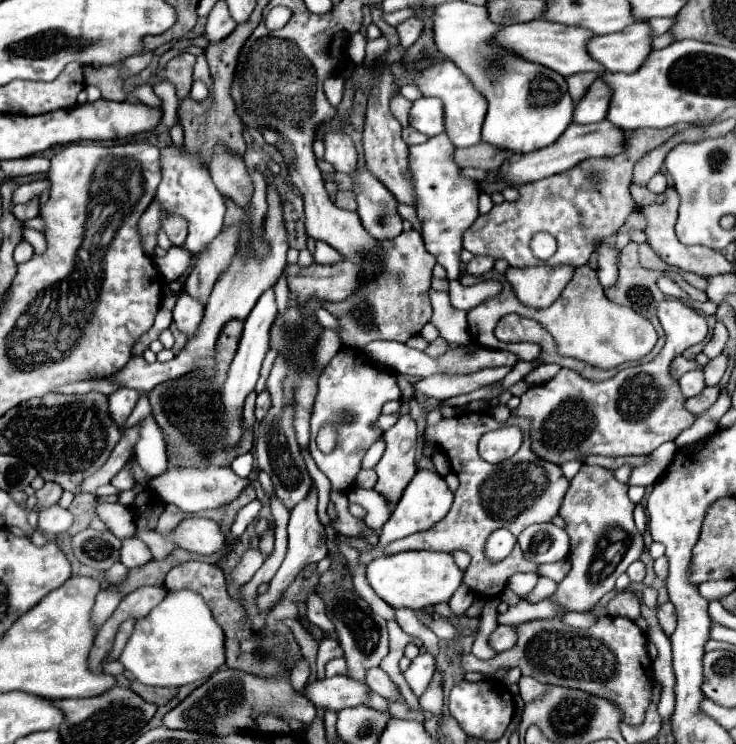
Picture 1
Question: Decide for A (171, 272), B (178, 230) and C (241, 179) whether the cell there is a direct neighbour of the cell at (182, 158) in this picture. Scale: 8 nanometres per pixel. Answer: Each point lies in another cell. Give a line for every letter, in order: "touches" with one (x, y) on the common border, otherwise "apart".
A: touches (188, 250)
B: touches (185, 223)
C: touches (213, 183)

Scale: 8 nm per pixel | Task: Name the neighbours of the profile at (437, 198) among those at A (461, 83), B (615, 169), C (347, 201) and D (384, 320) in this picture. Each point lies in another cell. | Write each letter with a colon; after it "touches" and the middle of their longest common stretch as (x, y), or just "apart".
A: touches (450, 139)
B: touches (467, 229)
C: apart
D: touches (426, 248)

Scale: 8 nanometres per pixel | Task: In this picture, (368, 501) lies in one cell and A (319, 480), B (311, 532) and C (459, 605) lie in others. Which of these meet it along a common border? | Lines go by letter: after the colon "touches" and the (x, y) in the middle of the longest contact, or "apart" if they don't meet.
A: apart
B: apart
C: apart

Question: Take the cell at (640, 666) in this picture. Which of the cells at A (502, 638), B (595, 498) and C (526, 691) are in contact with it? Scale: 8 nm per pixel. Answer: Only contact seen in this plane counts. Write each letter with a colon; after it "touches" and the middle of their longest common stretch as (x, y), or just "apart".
A: touches (514, 645)
B: touches (537, 619)
C: touches (536, 679)

